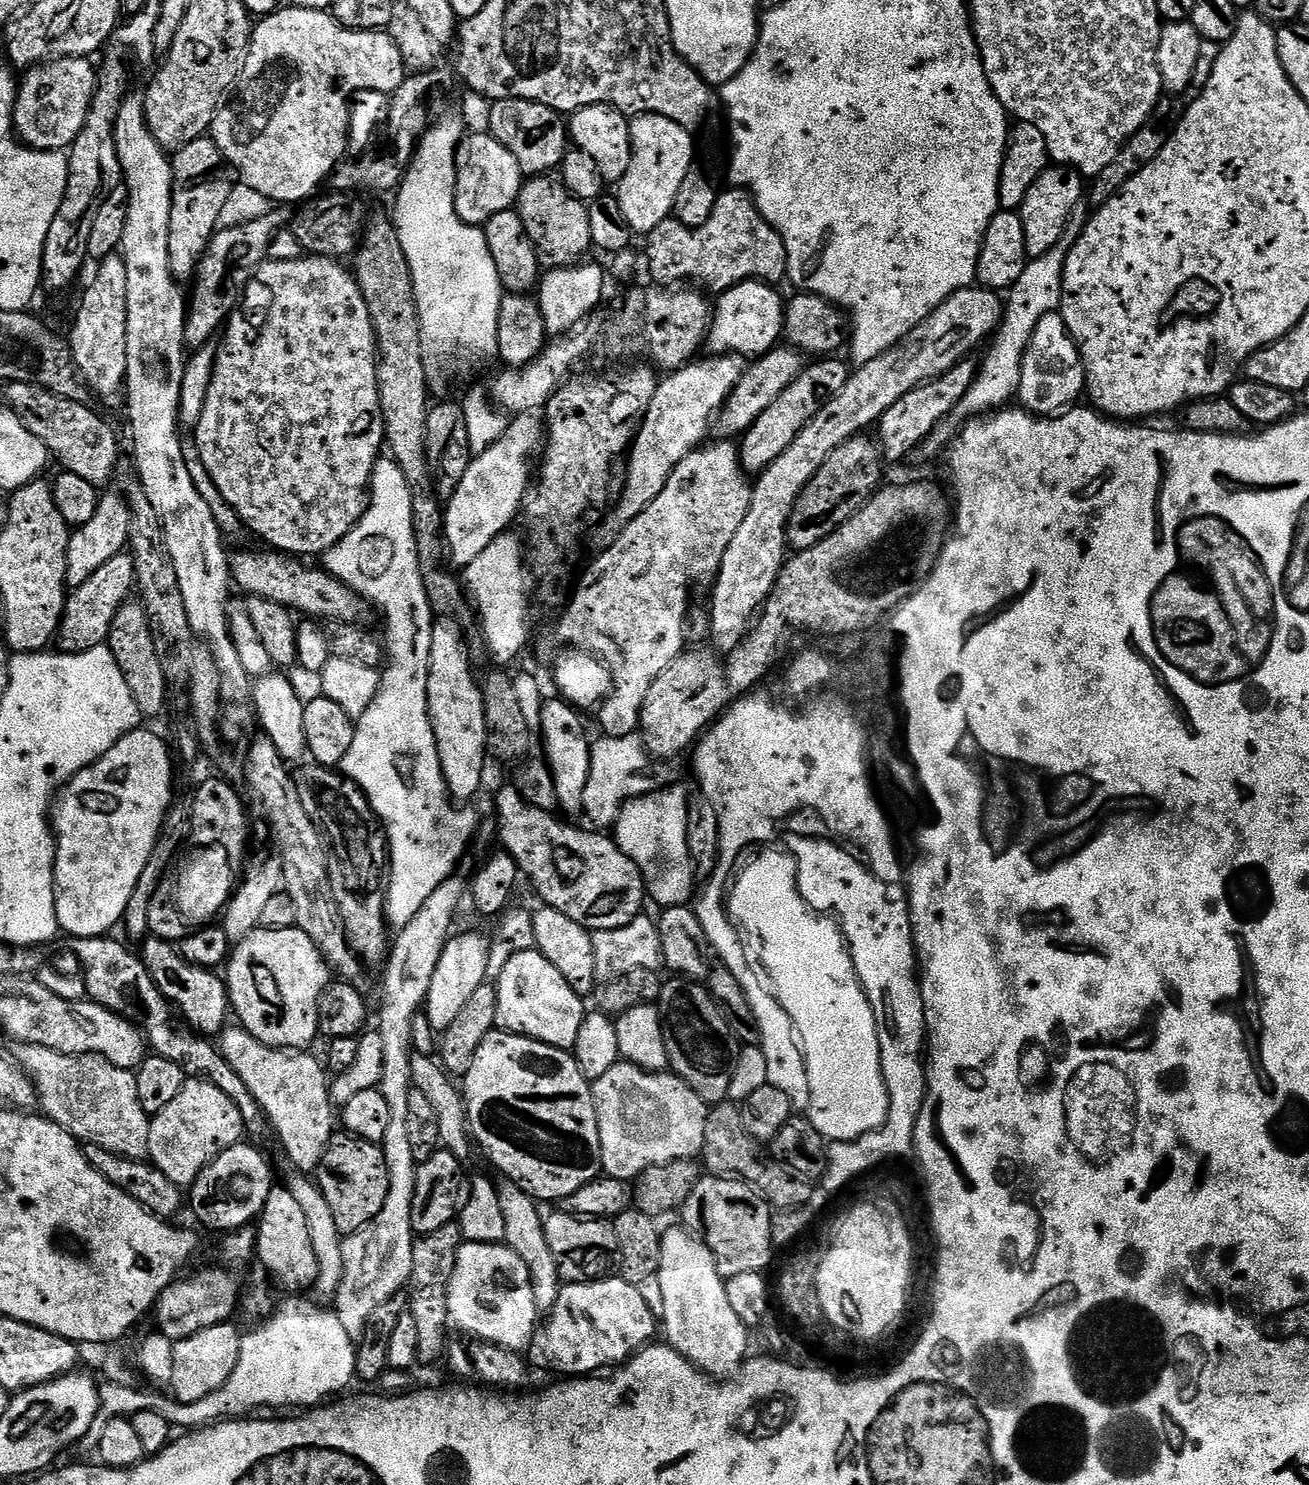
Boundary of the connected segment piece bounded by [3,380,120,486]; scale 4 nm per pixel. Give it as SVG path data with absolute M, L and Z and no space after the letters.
M11 381L7 385L3 399L8 407L18 414L20 421L48 448L51 459L61 465L63 471L78 474L86 482L103 486L112 480L116 467L120 464L120 440L116 432L83 400L71 400L53 392L47 392L37 384Z

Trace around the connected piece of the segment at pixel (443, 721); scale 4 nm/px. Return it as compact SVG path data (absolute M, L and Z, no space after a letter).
M440 618L432 626L434 642L430 646L428 713L449 793L457 801L468 802L484 780L484 752L486 756L489 751L488 731L484 690L478 676L476 680L472 673L468 648L464 645L464 636L456 623L452 618Z

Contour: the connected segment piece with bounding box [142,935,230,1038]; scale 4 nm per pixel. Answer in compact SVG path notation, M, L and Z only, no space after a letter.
M149 935L143 941L142 947L144 947L142 962L150 970L158 990L162 990L166 999L175 1005L179 1015L180 1012L184 1015L183 1023L191 1031L205 1038L219 1037L230 1020L230 1005L225 981L221 977L219 980L215 971L186 962L186 958L182 958L179 947L171 940Z

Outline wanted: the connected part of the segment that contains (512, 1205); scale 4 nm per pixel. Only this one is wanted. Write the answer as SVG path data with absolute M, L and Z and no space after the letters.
M504 1182L504 1185L501 1183L498 1191L502 1202L502 1218L506 1222L504 1243L518 1254L518 1258L522 1258L522 1262L526 1264L526 1270L530 1272L537 1313L547 1314L554 1306L554 1302L558 1302L562 1281L558 1262L554 1262L554 1254L546 1242L544 1216L542 1211L540 1212L541 1205L511 1182Z

